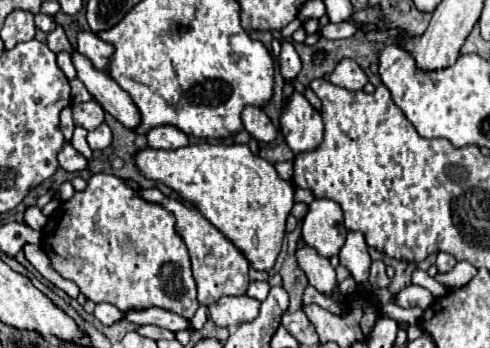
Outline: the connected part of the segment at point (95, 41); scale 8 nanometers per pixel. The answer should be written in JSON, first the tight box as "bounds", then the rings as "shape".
{"bounds":[76,31,114,71],"shape":[[[80,31],[78,33],[76,51],[82,53],[84,57],[88,57],[98,71],[104,71],[114,49],[108,43],[104,43],[102,39],[98,39],[96,33],[92,33],[92,31]]]}

